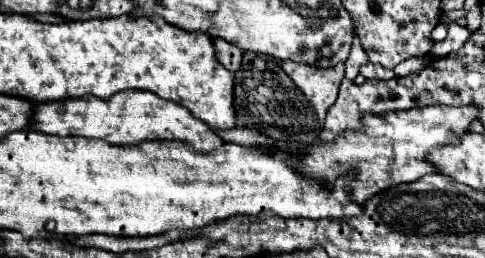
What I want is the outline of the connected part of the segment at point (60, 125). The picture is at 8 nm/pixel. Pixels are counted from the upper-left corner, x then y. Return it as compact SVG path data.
M126 90L122 94L114 94L106 100L102 98L70 98L66 102L48 102L34 108L34 128L38 132L56 134L56 136L84 136L98 138L108 144L140 144L146 140L176 140L192 146L198 152L210 152L222 146L222 138L208 128L202 120L194 118L190 110L178 106L176 102L166 102L156 94L142 90Z

